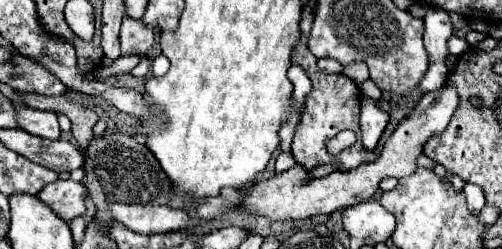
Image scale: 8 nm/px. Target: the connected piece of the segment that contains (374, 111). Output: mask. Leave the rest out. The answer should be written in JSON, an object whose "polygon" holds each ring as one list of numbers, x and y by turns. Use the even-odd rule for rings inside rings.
{"polygon":[[363,99,361,101,361,141,363,147,373,151,385,125,389,121,389,115,377,107,377,101]]}

